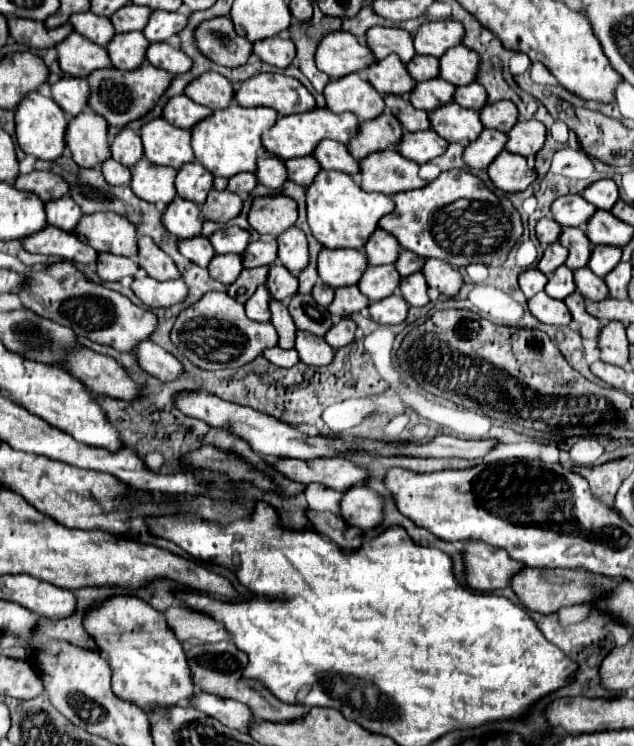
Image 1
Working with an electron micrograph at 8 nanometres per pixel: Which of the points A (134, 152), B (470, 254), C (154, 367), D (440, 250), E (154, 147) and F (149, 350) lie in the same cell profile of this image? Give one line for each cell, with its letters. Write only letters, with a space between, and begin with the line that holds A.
A
B D
C F
E

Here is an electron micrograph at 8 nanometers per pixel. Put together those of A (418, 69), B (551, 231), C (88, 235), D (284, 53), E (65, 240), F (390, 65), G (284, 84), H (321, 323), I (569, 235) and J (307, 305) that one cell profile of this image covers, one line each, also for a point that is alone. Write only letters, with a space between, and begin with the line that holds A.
A
B
C
D
E
F
G
H J
I

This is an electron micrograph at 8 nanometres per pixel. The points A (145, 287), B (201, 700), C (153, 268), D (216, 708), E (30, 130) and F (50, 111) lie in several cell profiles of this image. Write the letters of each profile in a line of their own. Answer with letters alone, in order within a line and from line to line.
A
B D
C
E F

